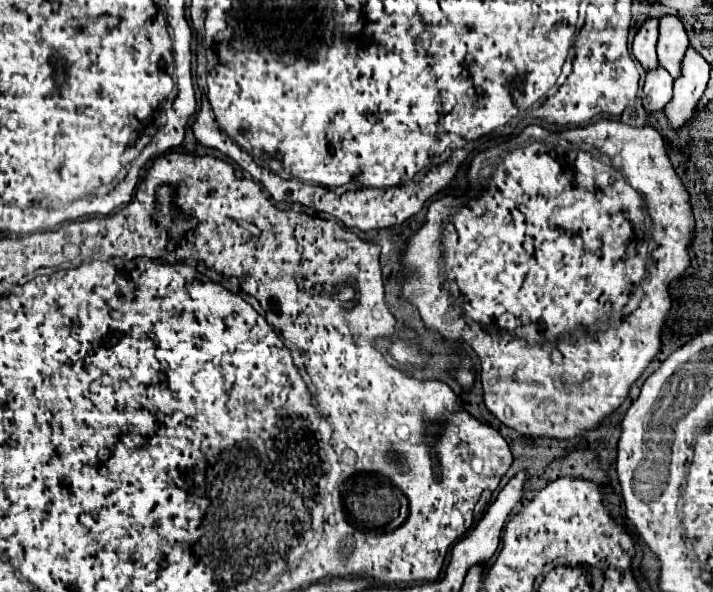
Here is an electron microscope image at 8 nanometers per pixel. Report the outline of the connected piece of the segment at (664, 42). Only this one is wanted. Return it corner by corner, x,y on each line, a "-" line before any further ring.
676,16
660,18
660,38
658,38
658,64
668,70
676,80
680,78
682,60
688,48
688,36
682,22

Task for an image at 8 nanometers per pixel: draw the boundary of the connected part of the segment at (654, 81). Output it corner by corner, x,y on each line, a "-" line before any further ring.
660,68
654,70
654,74
646,74
644,82
644,94
642,104
648,112
664,110
664,106
672,100
672,80
670,76

